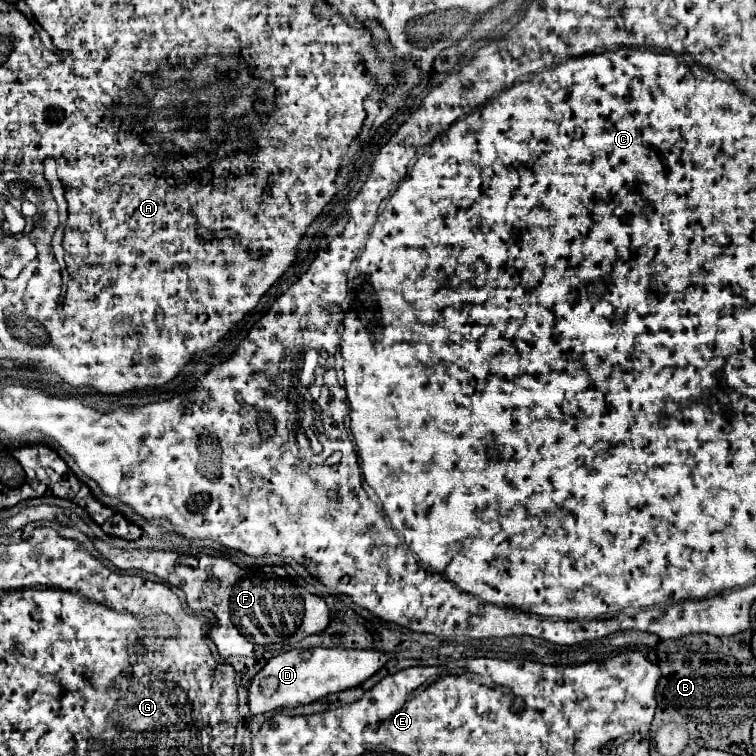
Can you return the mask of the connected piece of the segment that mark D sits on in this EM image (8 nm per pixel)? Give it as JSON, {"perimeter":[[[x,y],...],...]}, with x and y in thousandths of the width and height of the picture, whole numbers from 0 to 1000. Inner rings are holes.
{"perimeter":[[[415,856],[386,858],[381,864],[360,869],[352,882],[333,898],[328,914],[328,933],[333,946],[354,943],[373,935],[394,935],[413,930],[437,917],[450,917],[481,903],[497,888],[503,888],[519,864],[497,858],[455,858],[455,856]]]}

